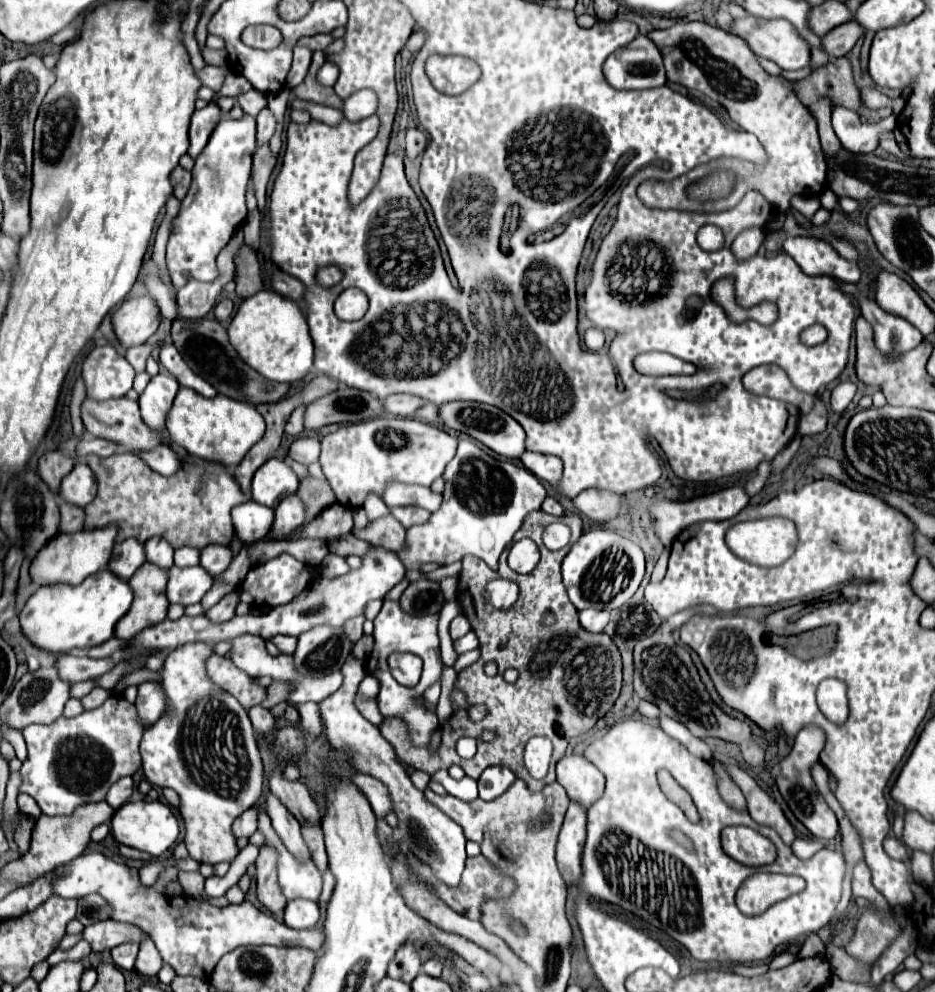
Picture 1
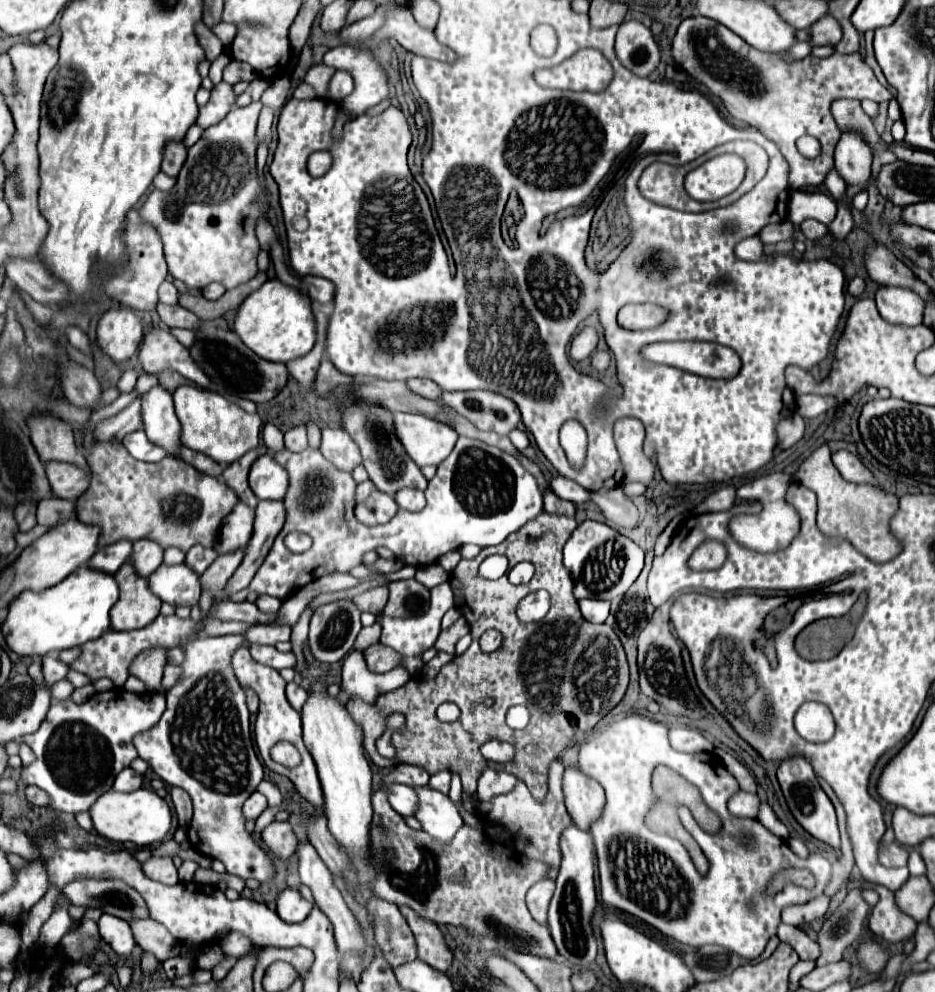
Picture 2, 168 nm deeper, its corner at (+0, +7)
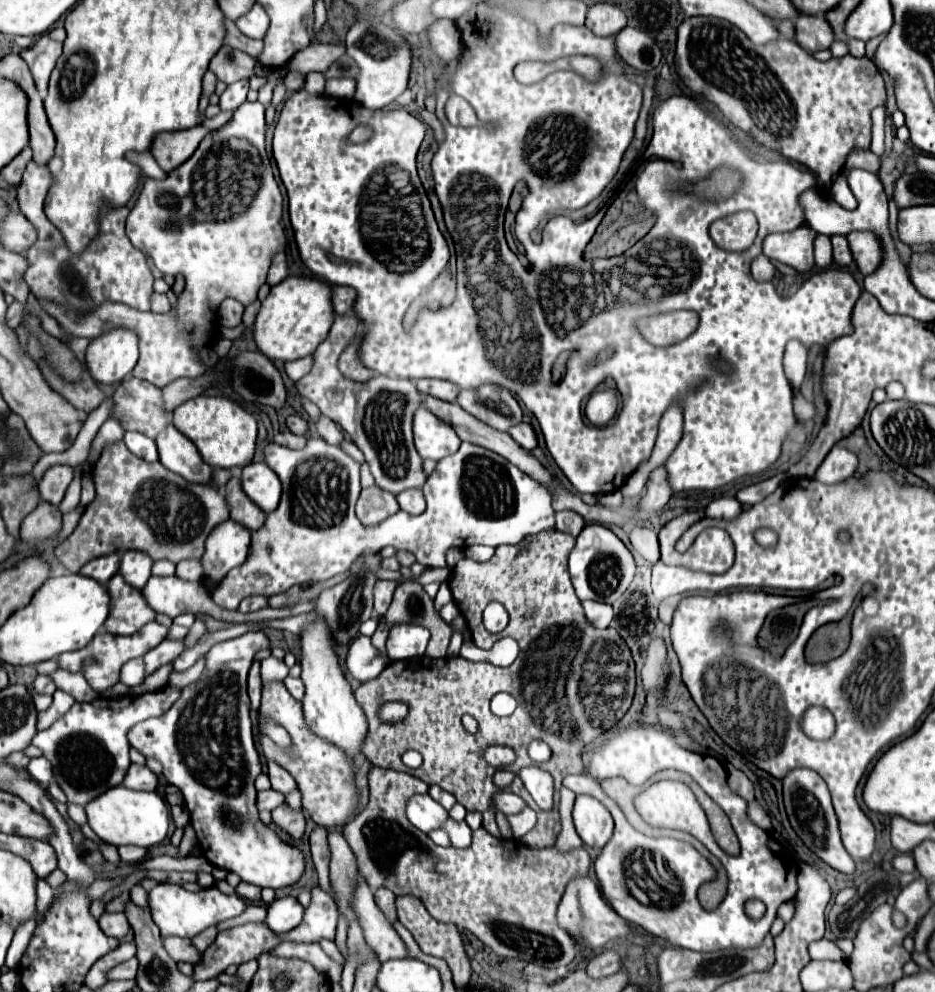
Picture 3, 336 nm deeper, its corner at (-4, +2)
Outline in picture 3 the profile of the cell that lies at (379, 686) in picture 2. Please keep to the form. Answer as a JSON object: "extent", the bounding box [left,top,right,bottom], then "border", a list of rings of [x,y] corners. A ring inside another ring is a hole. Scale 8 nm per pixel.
{"extent":[347,635,387,679],"border":[[[359,635],[347,653],[347,671],[351,677],[355,679],[375,679],[383,667],[385,667],[387,659],[373,647],[371,639],[365,635]]]}

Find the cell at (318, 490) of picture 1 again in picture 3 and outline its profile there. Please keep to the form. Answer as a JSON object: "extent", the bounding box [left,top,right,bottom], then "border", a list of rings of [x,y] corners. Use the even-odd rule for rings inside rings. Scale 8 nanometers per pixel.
{"extent":[211,437,555,609],"border":[[[311,437],[301,451],[287,449],[277,443],[269,443],[265,447],[265,463],[277,473],[281,479],[281,501],[275,511],[271,511],[255,533],[251,533],[251,551],[239,567],[233,567],[221,581],[215,591],[211,591],[211,599],[223,609],[237,609],[239,603],[259,591],[275,591],[283,593],[293,585],[325,581],[339,573],[345,573],[347,567],[365,551],[381,551],[387,545],[397,549],[411,551],[419,563],[425,567],[445,567],[445,551],[451,547],[471,547],[471,545],[517,545],[527,535],[537,535],[541,531],[555,527],[555,511],[551,507],[551,493],[539,485],[535,479],[525,475],[519,467],[509,463],[505,457],[463,441],[455,455],[443,457],[435,471],[427,477],[423,491],[427,499],[427,511],[421,515],[407,515],[399,511],[377,527],[363,527],[355,517],[355,501],[359,497],[359,463],[351,459],[345,451],[325,443],[321,437]]]}

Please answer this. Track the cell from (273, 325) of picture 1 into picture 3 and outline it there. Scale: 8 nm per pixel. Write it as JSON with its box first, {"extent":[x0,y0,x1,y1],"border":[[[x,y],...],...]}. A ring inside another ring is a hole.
{"extent":[253,277,335,361],"border":[[[287,277],[271,287],[271,293],[261,303],[253,337],[259,349],[269,359],[295,361],[311,355],[317,345],[327,337],[335,313],[331,307],[331,285],[315,277]]]}

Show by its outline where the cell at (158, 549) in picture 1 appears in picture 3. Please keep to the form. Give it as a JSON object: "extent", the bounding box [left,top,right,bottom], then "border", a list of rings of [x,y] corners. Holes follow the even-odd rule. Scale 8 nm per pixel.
{"extent":[119,551,153,589],"border":[[[127,551],[121,555],[119,575],[123,575],[123,579],[127,579],[127,583],[131,583],[131,587],[143,589],[143,585],[151,577],[151,565],[153,565],[153,561],[149,555],[139,553],[139,551]]]}

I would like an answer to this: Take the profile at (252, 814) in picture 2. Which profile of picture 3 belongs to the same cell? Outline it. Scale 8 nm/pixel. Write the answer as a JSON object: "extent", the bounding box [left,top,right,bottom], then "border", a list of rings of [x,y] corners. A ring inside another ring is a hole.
{"extent":[257,789,285,811],"border":[[[275,789],[259,791],[259,793],[257,793],[257,807],[259,807],[259,811],[263,811],[263,809],[273,811],[273,809],[279,807],[283,801],[285,801],[283,793],[279,793],[279,791],[275,791]]]}

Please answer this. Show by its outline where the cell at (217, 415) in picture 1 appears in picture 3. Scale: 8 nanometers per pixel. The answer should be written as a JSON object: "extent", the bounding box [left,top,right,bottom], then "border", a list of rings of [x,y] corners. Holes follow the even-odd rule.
{"extent":[173,395,257,469],"border":[[[201,395],[191,401],[181,403],[173,411],[173,425],[195,443],[203,461],[211,467],[225,467],[225,469],[245,467],[245,463],[253,461],[255,439],[257,439],[257,421],[241,405],[237,405],[225,397]]]}

